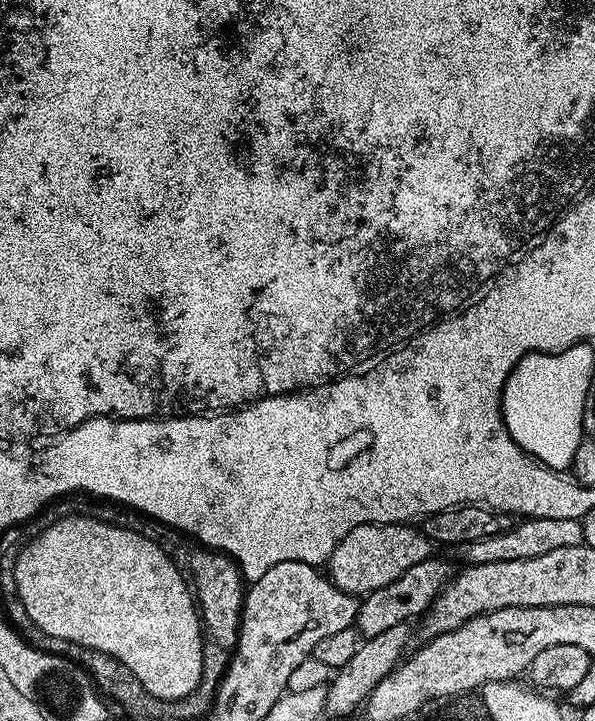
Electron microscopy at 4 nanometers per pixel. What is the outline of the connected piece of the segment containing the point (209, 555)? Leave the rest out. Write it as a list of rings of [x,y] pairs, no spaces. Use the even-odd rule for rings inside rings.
[[[203,546],[197,549],[189,555],[186,568],[190,573],[203,631],[211,643],[229,650],[235,649],[240,638],[240,611],[244,609],[246,581],[231,556]]]

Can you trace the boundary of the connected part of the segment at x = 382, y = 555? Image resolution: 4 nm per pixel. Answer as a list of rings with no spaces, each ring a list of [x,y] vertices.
[[[363,524],[346,538],[339,540],[326,562],[326,575],[338,586],[338,590],[348,592],[357,598],[378,590],[382,586],[390,586],[394,578],[402,578],[410,566],[429,559],[433,555],[434,544],[415,527],[403,524]]]

